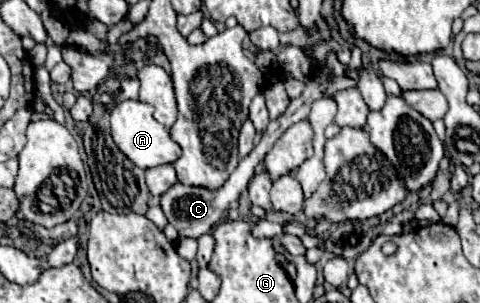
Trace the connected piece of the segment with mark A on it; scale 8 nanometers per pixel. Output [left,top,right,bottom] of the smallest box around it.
[110,101,182,169]

